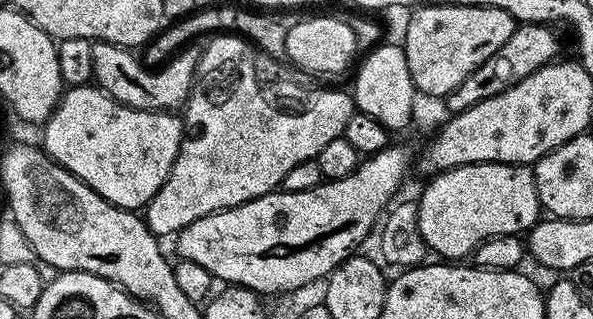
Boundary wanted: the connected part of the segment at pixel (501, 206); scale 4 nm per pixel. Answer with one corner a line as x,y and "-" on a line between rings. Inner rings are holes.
466,164
460,168
448,168
447,171
439,173
430,181
431,184
423,192
423,197
418,197
417,203
419,207
419,232
423,235
423,240
428,249
432,253
439,255
436,257
442,258
447,262
459,262
462,256
470,257
475,249
479,247
483,241
493,238
494,236
514,236
516,234
526,233
534,226
541,216
541,205
539,195
535,189
535,177
532,169
527,166
518,164

